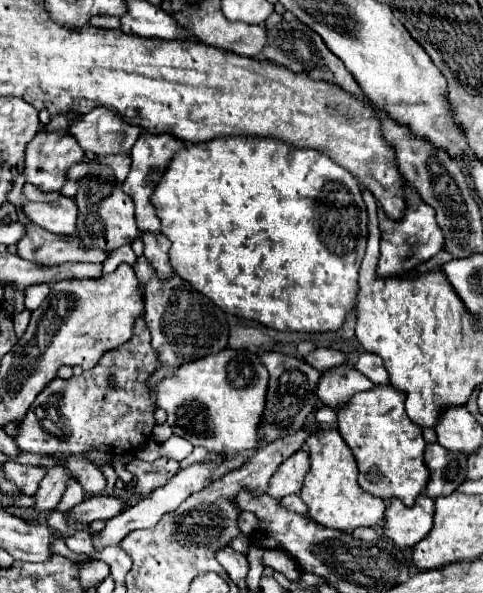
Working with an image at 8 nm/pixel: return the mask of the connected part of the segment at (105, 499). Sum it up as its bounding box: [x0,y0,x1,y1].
[70,496,126,524]

